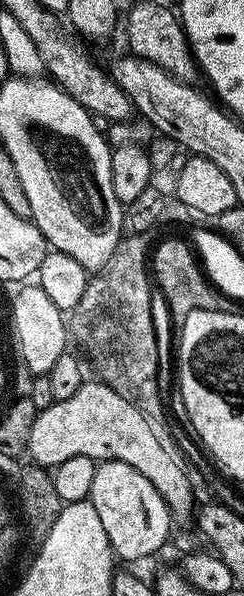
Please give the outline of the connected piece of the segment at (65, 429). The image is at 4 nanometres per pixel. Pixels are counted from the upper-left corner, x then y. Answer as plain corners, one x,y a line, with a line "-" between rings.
85,381
73,397
56,399
44,411
38,412
29,429
26,454
35,458
34,462
44,469
54,469
69,457
84,455
96,461
116,459
133,465
137,473
144,475
161,493
172,516
176,520
192,518
191,483
183,472
183,467
169,449
157,442
157,436
149,429
149,421
125,397
117,394
106,382

